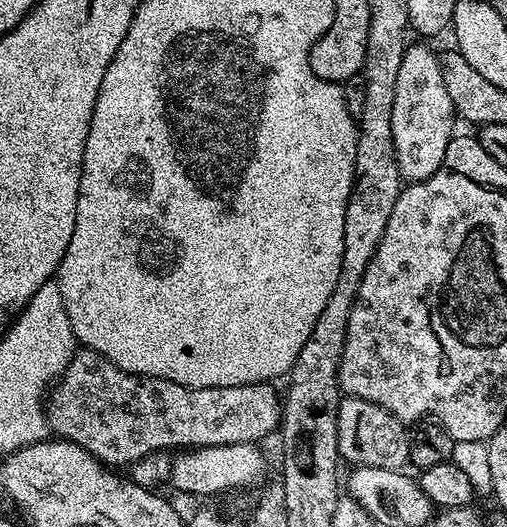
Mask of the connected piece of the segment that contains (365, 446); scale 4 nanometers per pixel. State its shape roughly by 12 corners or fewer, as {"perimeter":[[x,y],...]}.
{"perimeter":[[342,396],[337,456],[350,466],[404,470],[406,422]]}

